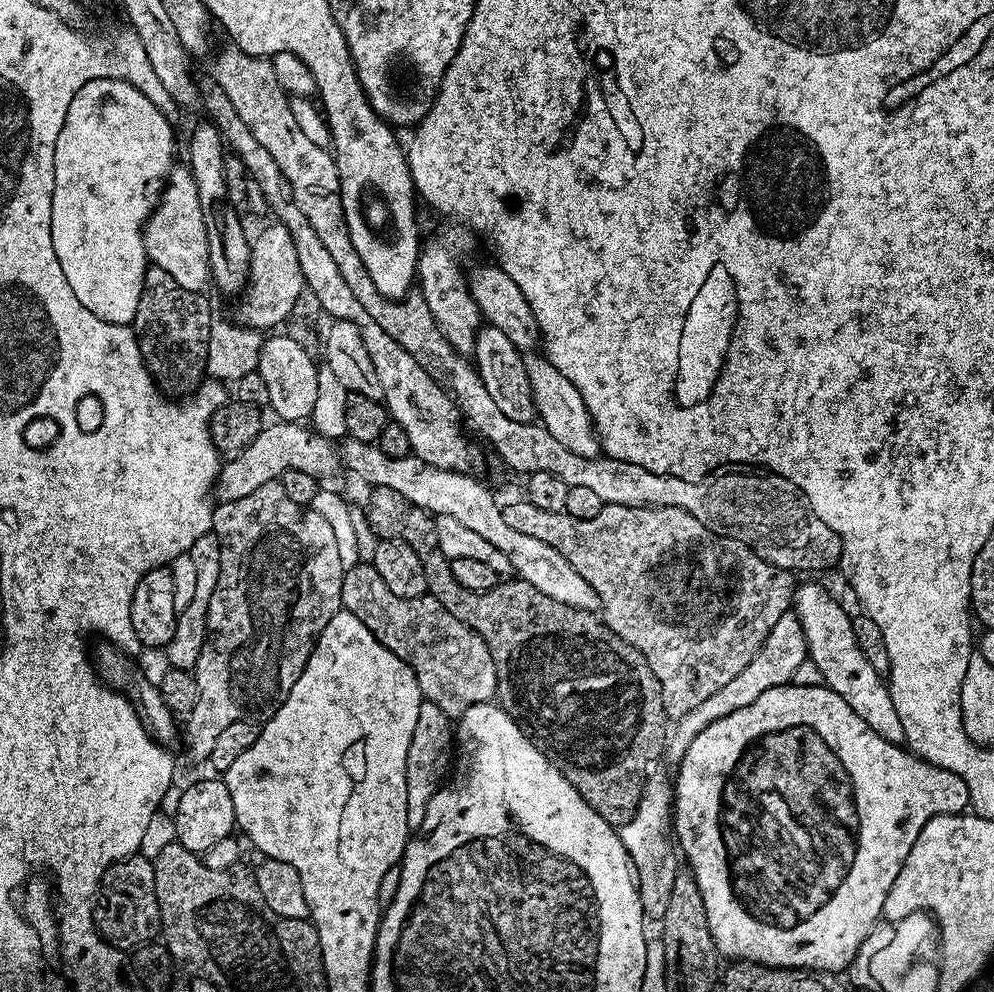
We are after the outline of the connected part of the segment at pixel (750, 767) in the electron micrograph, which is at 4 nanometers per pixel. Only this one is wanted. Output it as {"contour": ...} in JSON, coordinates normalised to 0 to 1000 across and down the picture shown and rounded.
{"contour":[[[794,688],[763,700],[755,712],[746,712],[746,716],[738,716],[738,720],[730,720],[730,724],[722,724],[710,732],[710,736],[694,748],[679,778],[678,847],[686,863],[688,858],[692,866],[691,874],[702,889],[702,897],[706,897],[710,929],[714,929],[718,954],[729,969],[770,972],[776,976],[848,981],[857,971],[859,962],[863,962],[863,954],[867,954],[871,942],[875,942],[877,934],[888,924],[891,901],[895,901],[903,877],[907,877],[924,841],[928,841],[928,833],[944,821],[967,822],[976,813],[975,796],[964,780],[941,774],[925,762],[919,762],[912,753],[896,750],[891,744],[879,740],[879,736],[875,736],[875,732],[851,712],[849,705],[832,692],[803,692]]]}

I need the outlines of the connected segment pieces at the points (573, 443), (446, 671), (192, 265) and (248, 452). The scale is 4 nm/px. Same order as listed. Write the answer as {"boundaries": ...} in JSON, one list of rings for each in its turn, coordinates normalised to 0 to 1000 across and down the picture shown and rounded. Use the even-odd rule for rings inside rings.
{"boundaries":[[[[531,357],[527,359],[529,381],[535,398],[535,409],[542,426],[557,443],[573,458],[581,458],[586,462],[601,462],[605,459],[604,441],[596,428],[594,417],[590,413],[590,405],[586,405],[586,397],[581,397],[581,389],[569,381],[560,371],[552,365],[546,357]]],[[[358,567],[355,573],[353,570],[346,578],[342,607],[345,616],[356,619],[356,623],[360,623],[360,627],[364,627],[364,631],[368,631],[368,635],[372,635],[372,639],[376,639],[376,643],[388,651],[388,655],[400,659],[400,663],[410,668],[421,683],[424,703],[437,708],[437,712],[441,712],[441,716],[450,722],[461,724],[473,716],[473,712],[492,709],[498,703],[499,672],[489,647],[485,647],[485,643],[473,635],[473,631],[461,627],[461,623],[457,623],[457,619],[453,619],[438,601],[428,599],[421,603],[400,603],[400,599],[395,599],[388,587],[384,587],[384,582],[373,567]]],[[[188,167],[174,168],[169,174],[161,203],[153,213],[153,219],[145,225],[145,251],[149,253],[150,263],[167,272],[167,276],[171,276],[179,288],[196,294],[205,294],[210,289],[213,273],[207,244],[207,224],[203,224],[199,190]]],[[[267,426],[262,436],[239,462],[222,467],[221,478],[217,481],[216,503],[220,507],[239,505],[256,498],[265,487],[281,484],[292,474],[304,474],[319,482],[337,477],[343,471],[343,457],[333,443],[322,440],[305,426]]]]}

